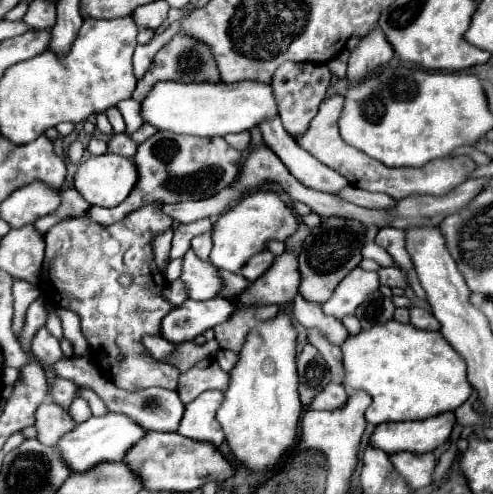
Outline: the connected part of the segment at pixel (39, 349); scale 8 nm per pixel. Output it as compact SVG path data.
M41 327L35 333L35 337L31 341L31 351L33 351L33 355L39 355L39 359L43 363L55 363L63 357L59 341L45 327Z

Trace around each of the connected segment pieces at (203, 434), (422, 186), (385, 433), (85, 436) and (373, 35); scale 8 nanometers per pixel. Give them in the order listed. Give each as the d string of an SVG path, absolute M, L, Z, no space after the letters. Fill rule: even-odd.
M205 391L195 401L185 405L185 415L179 425L179 435L195 439L195 441L211 441L215 445L221 445L225 435L221 425L215 421L215 413L219 405L223 403L221 391Z
M331 95L327 97L321 105L319 105L319 113L313 117L311 125L307 127L307 131L303 133L303 137L297 137L295 141L301 145L301 149L305 149L307 153L311 153L317 161L321 161L323 165L335 169L337 173L341 173L343 177L347 177L347 181L355 187L361 187L365 191L379 191L379 193L387 193L393 199L403 199L409 193L427 193L427 195L447 195L451 189L455 189L459 183L463 183L469 173L477 167L473 163L471 157L467 155L459 155L459 157L445 157L439 161L429 161L427 165L419 167L419 169L411 169L411 167L385 167L383 163L367 157L365 153L361 153L359 149L347 145L337 129L337 119L341 115L343 109L343 97L341 95Z
M455 413L443 417L429 417L427 421L407 421L399 425L379 425L371 435L371 445L385 453L411 451L427 453L443 445L455 427Z
M107 413L103 417L91 417L83 423L79 423L71 433L63 435L57 443L57 449L63 457L63 461L71 467L71 471L87 471L95 467L101 461L123 461L127 451L145 435L143 427L139 427L135 421L131 421L123 413Z
M379 27L371 29L371 33L367 33L367 37L361 37L359 45L351 51L347 77L351 81L361 81L369 71L379 67L381 63L387 63L393 53L395 51L391 49L387 37L383 37L383 31Z

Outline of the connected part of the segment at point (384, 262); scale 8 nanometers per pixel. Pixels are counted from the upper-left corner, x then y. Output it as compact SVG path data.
M375 241L365 243L365 247L363 247L363 257L377 261L381 267L397 267L397 263L393 261L393 257L391 257L381 245L377 245Z

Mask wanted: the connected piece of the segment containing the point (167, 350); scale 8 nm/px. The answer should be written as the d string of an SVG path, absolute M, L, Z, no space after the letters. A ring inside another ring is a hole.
M143 337L143 347L155 357L155 359L163 359L167 355L173 353L175 345L165 341L163 337Z

